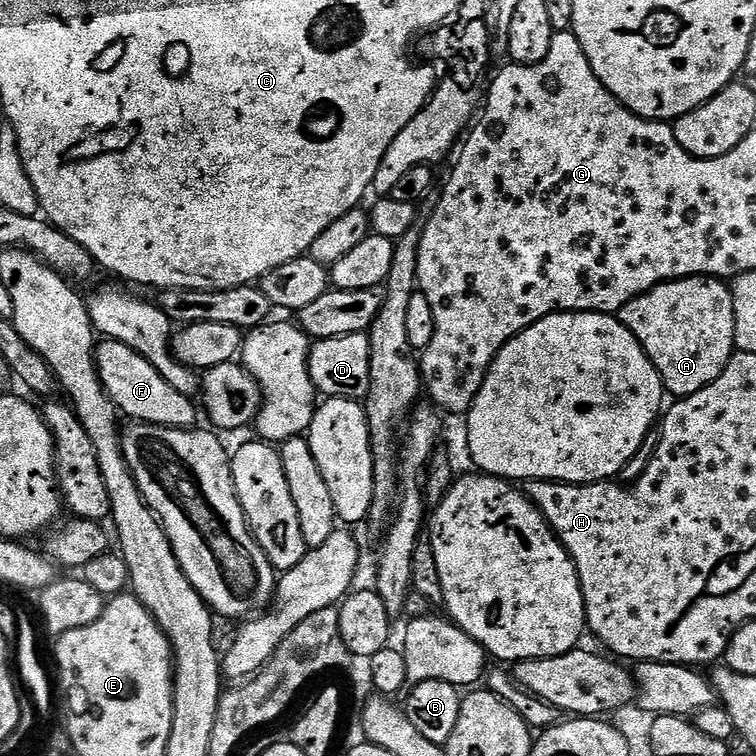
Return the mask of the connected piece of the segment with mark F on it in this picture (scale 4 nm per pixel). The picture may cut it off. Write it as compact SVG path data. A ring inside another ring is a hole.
M109 339L97 347L95 354L102 386L117 409L129 416L129 421L164 424L168 428L191 428L197 423L196 408L192 405L195 403L189 397L178 394L178 390L174 390L174 386L170 386L170 382L166 382L166 378L162 378L162 374L158 374L146 358L142 358L142 354L122 342Z

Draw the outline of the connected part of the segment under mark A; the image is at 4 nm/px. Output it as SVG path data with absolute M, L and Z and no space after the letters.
M687 276L685 280L669 280L666 284L660 284L652 288L646 294L626 302L626 306L620 309L618 318L638 338L642 350L650 358L650 362L658 370L658 374L664 383L665 393L673 397L683 398L698 394L714 378L726 370L726 366L732 361L736 347L736 311L734 310L734 298L732 289L723 279L715 276Z

